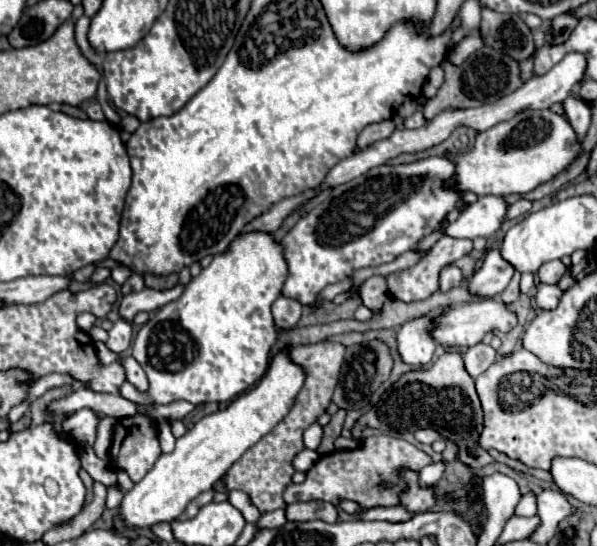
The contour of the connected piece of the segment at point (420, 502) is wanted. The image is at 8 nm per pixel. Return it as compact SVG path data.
M417 472L415 474L403 474L403 478L407 478L407 482L409 482L409 490L407 490L407 494L403 494L403 506L407 506L413 512L429 510L435 504L433 488L421 490L417 484Z

